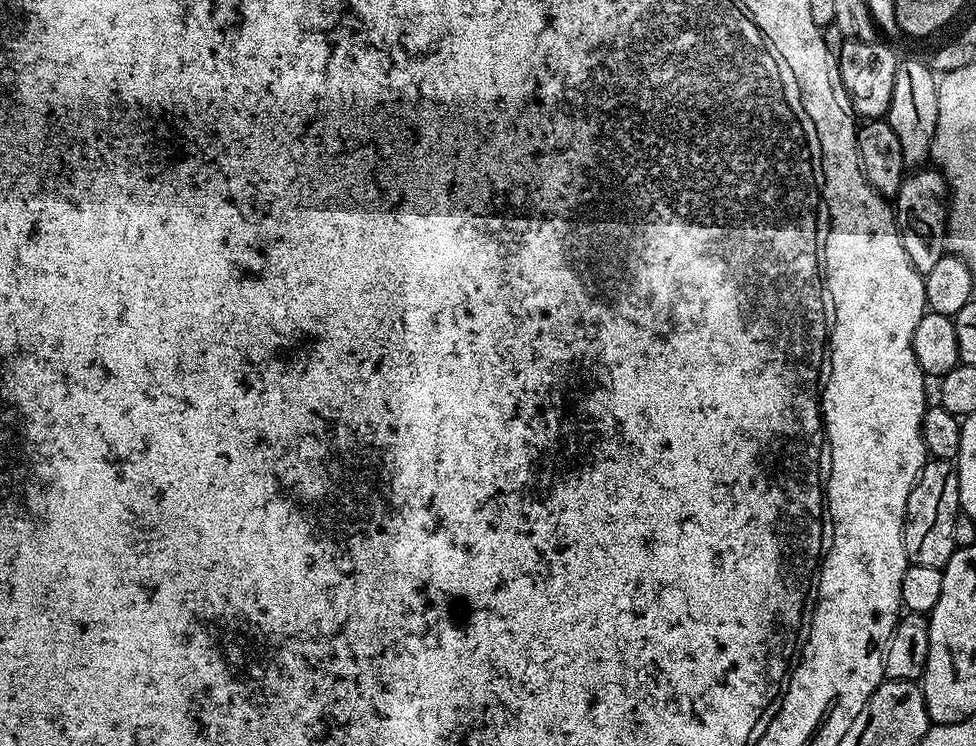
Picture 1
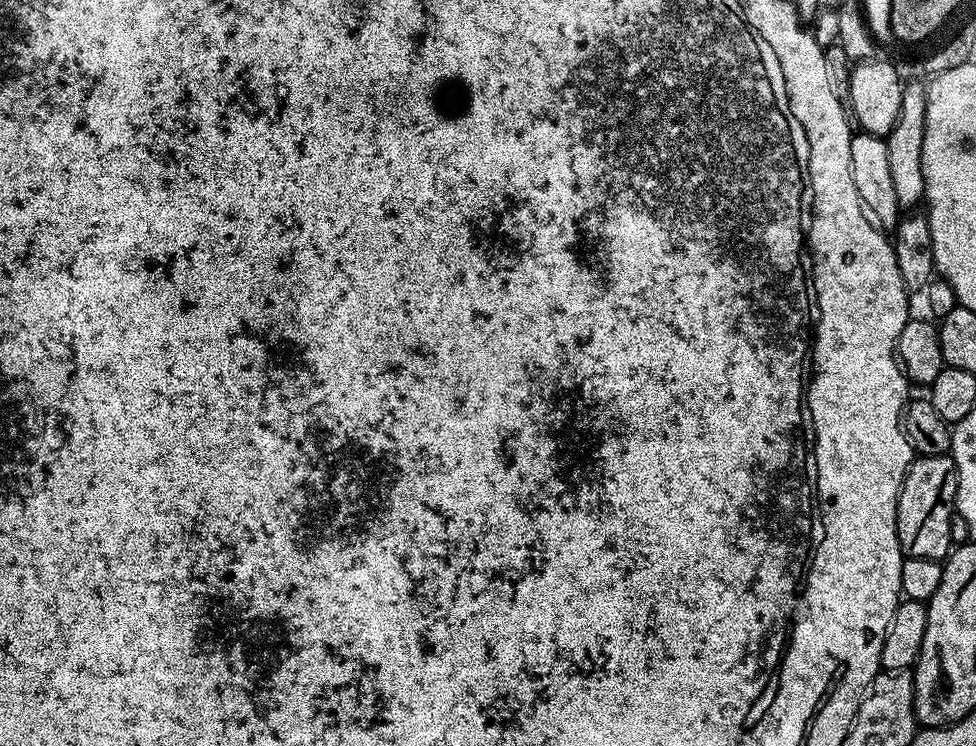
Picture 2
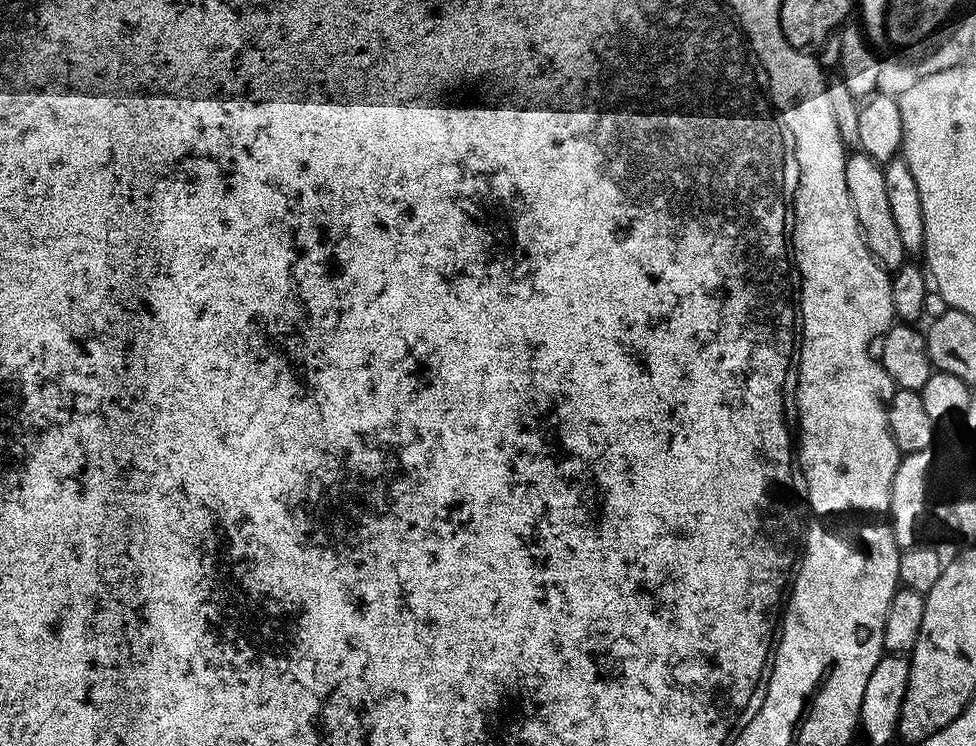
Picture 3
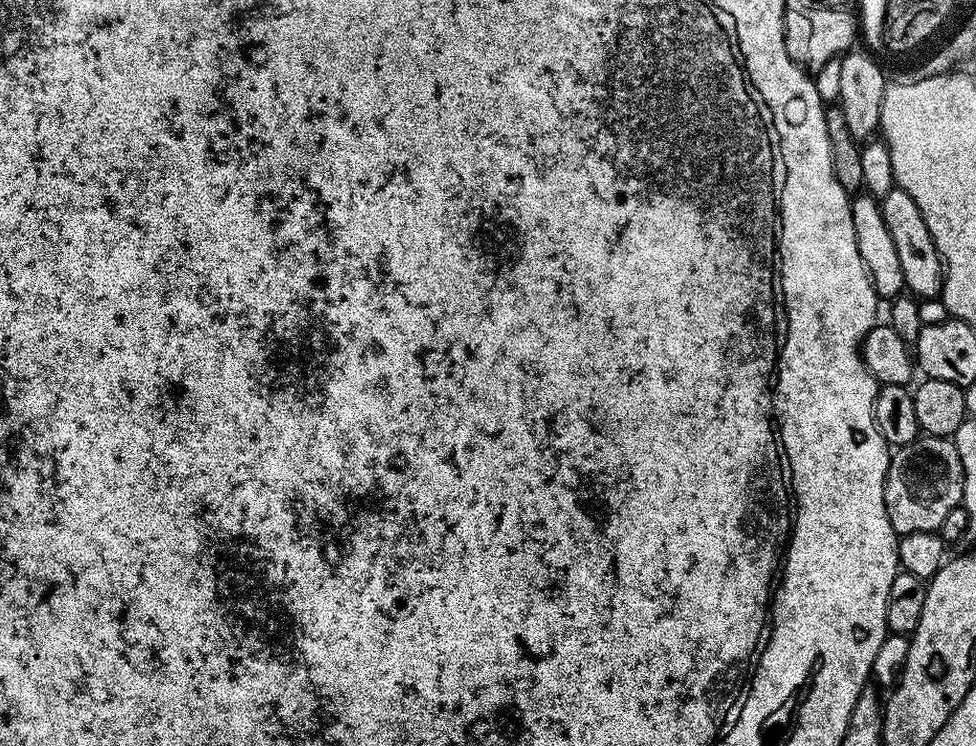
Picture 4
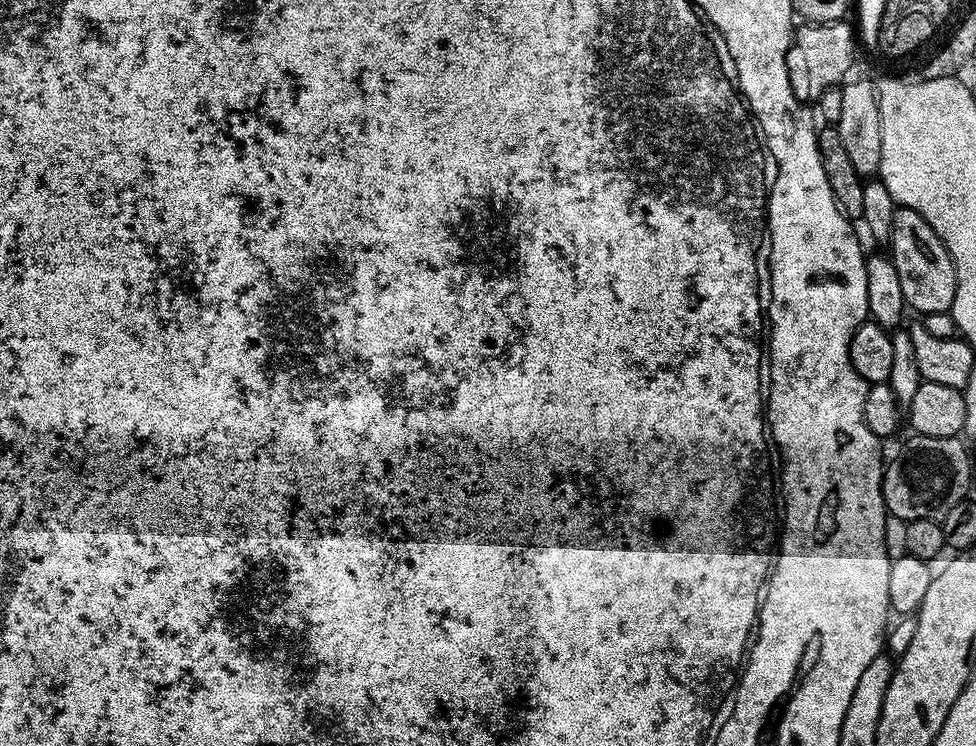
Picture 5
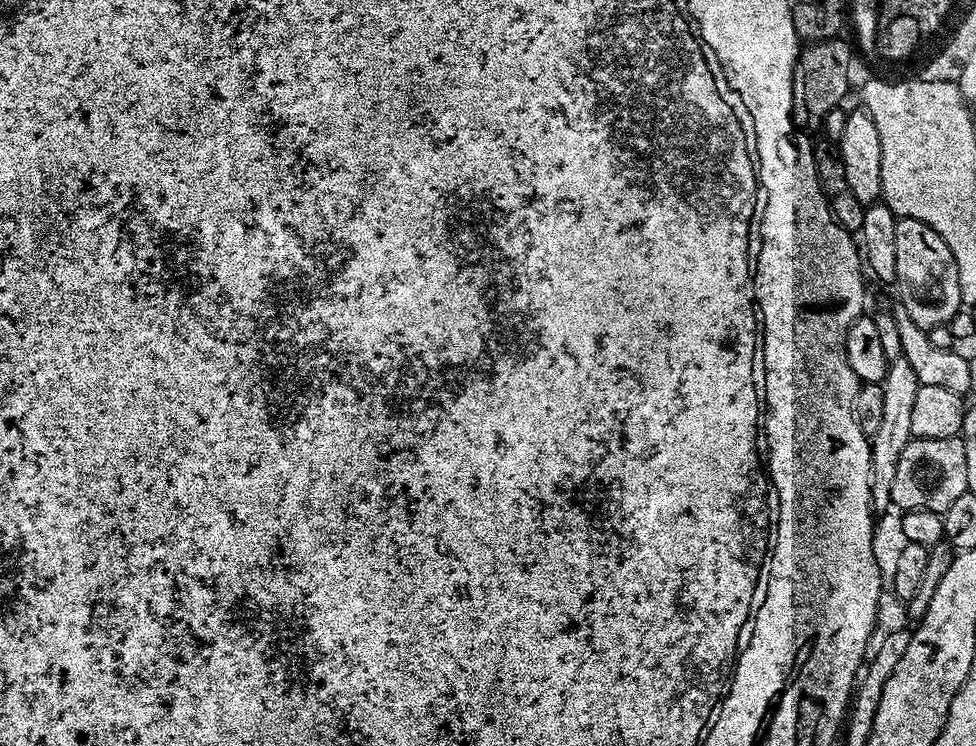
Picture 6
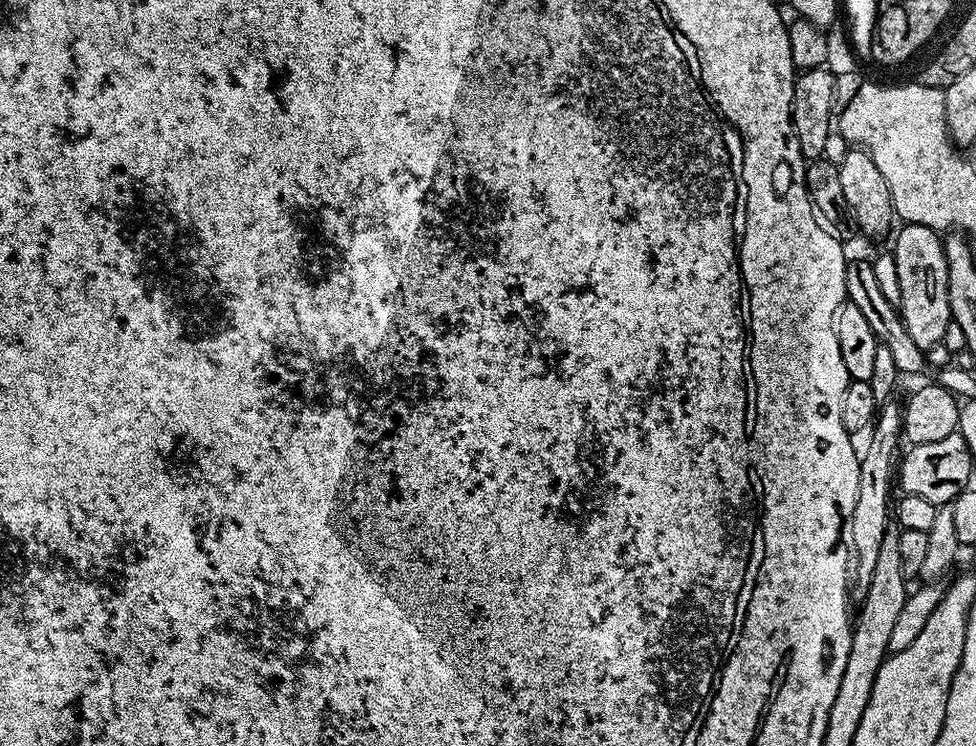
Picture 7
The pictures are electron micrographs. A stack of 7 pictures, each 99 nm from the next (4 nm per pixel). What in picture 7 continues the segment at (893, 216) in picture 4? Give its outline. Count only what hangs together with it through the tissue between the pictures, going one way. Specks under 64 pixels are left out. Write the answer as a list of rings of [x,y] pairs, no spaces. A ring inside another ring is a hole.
[[[904,224],[901,229],[895,233],[896,245],[890,248],[894,266],[898,266],[898,290],[902,290],[898,311],[914,346],[927,350],[945,343],[948,324],[950,328],[953,323],[944,240],[930,226]]]

